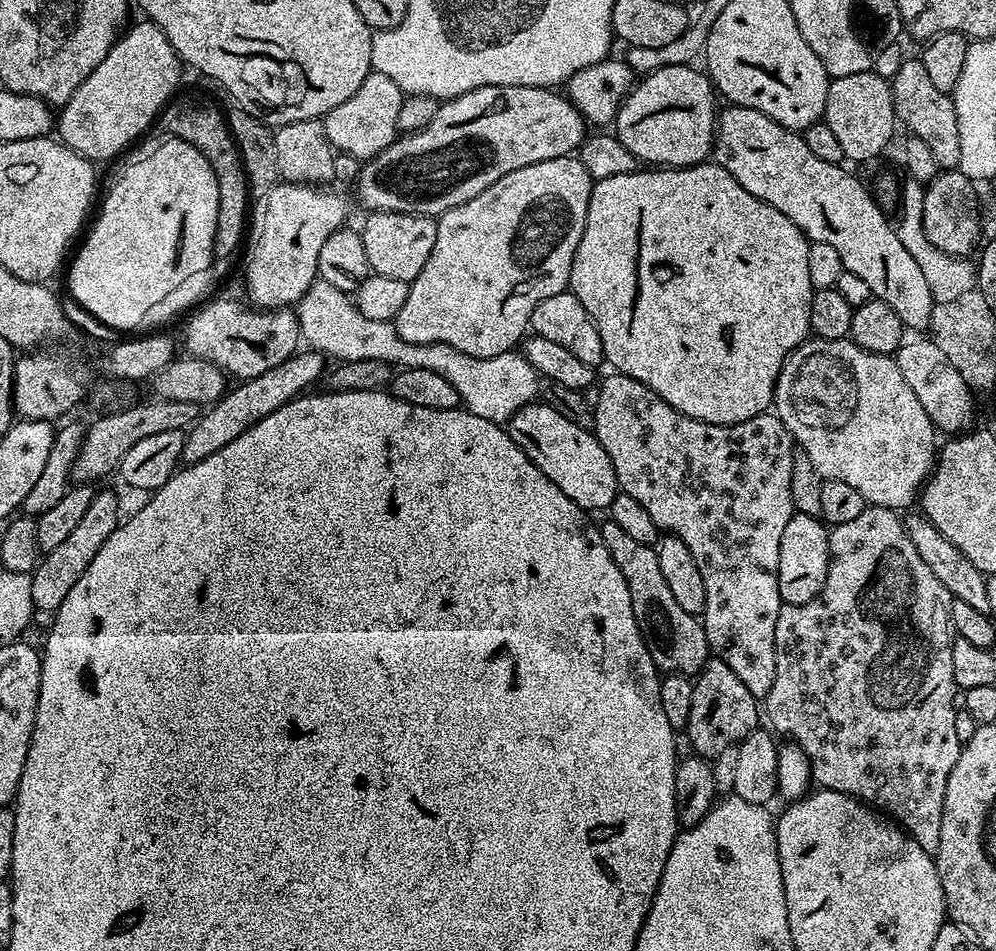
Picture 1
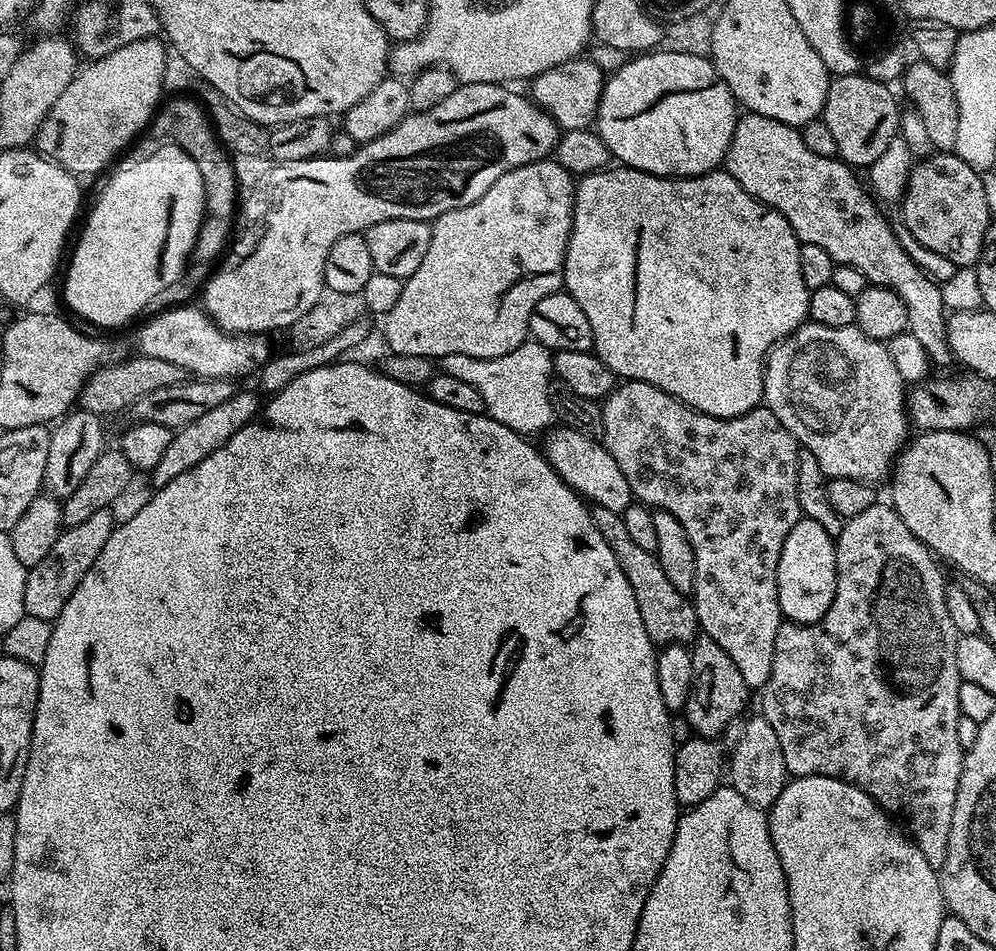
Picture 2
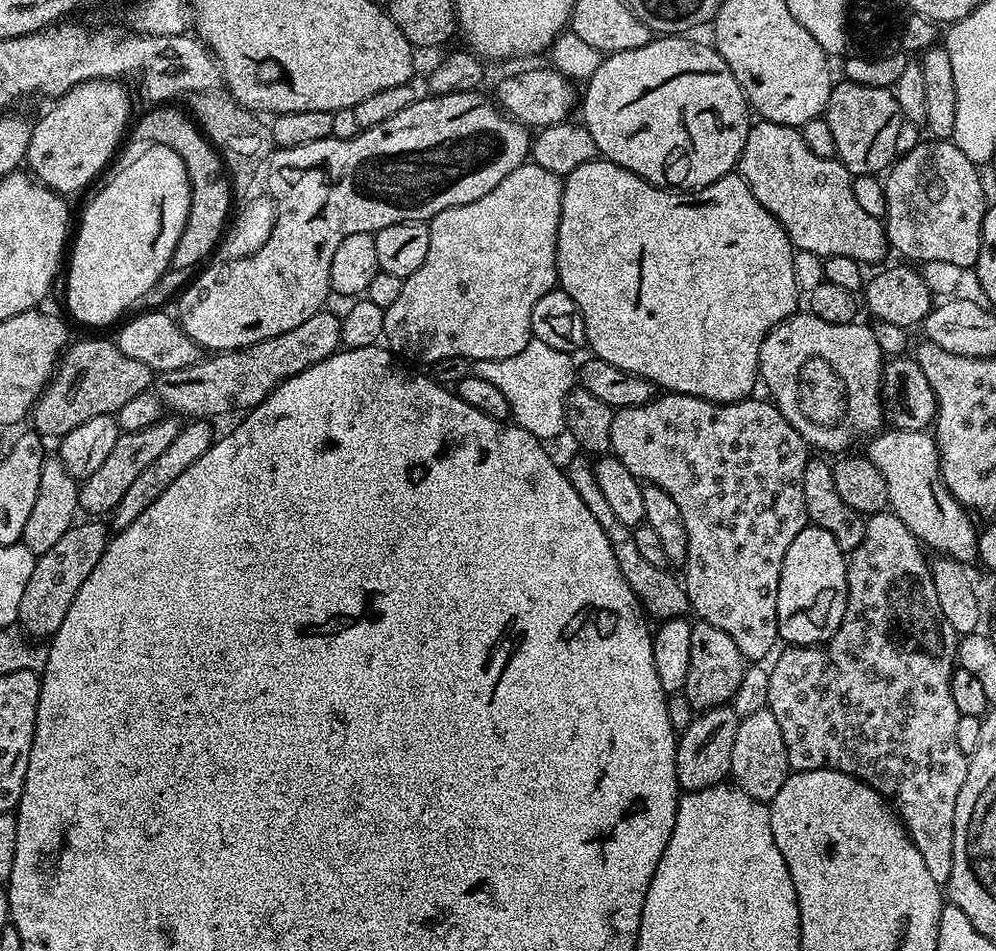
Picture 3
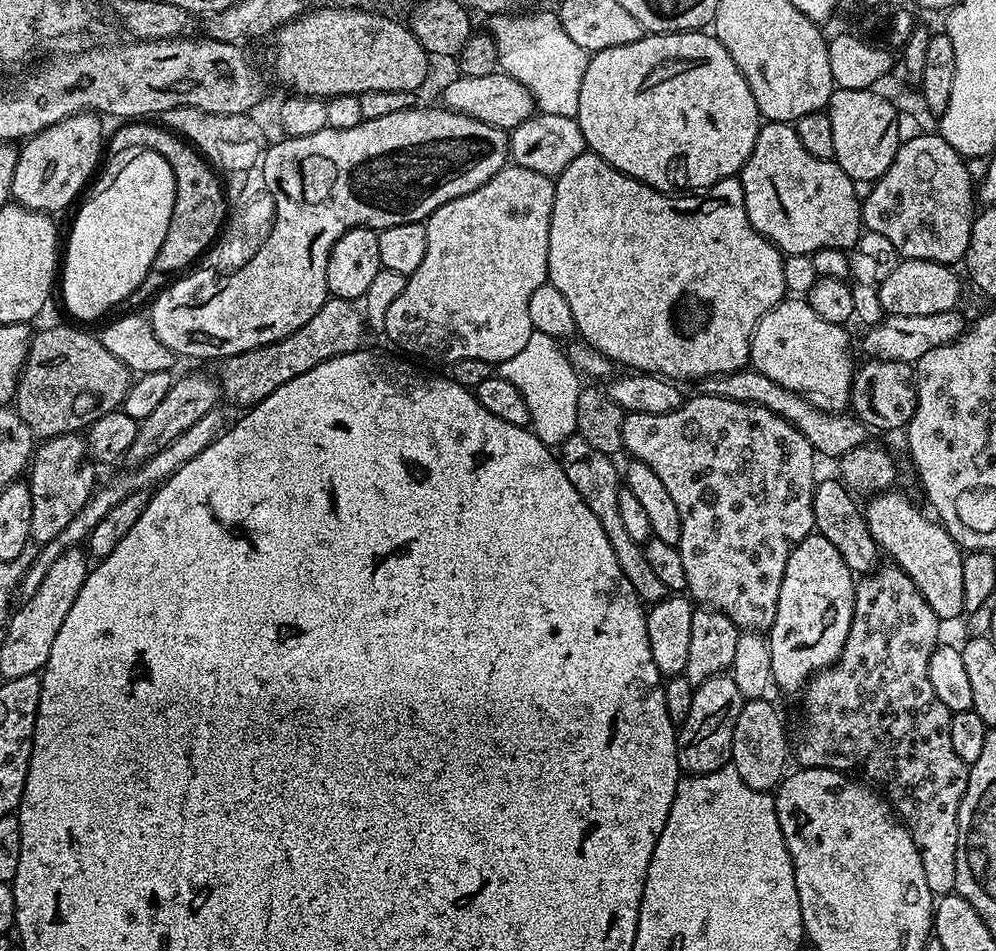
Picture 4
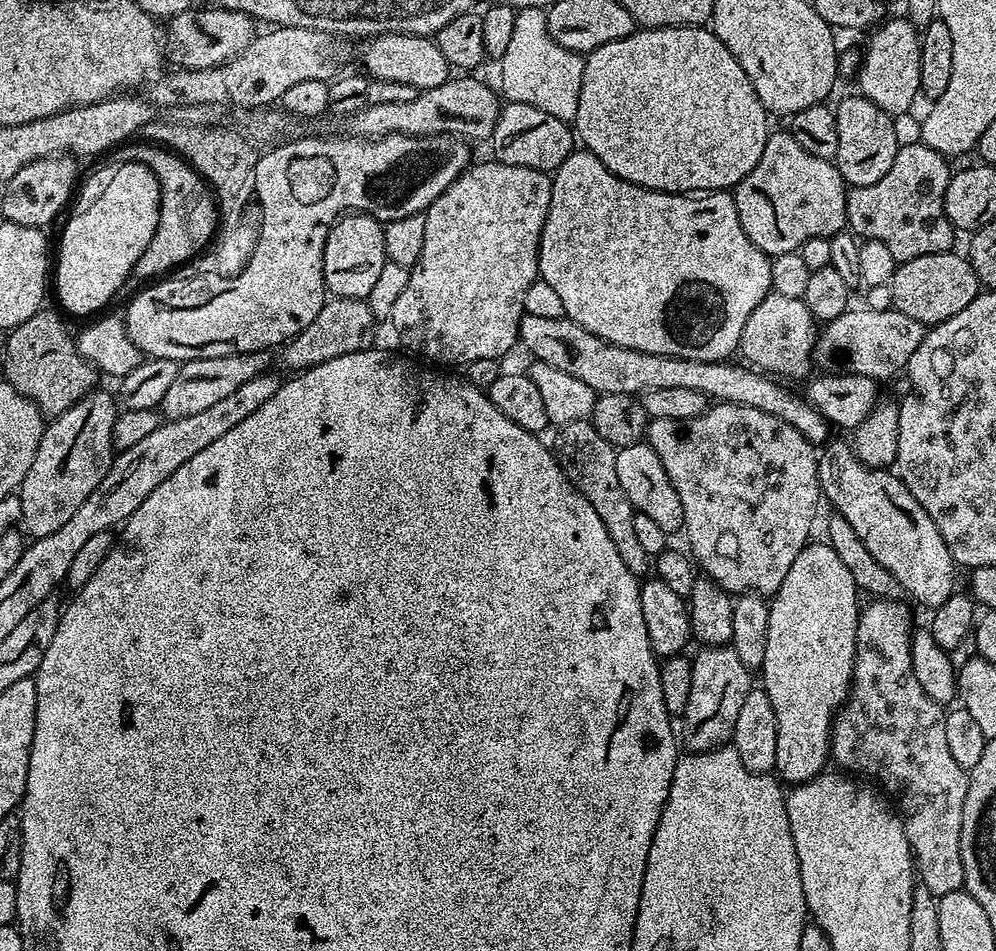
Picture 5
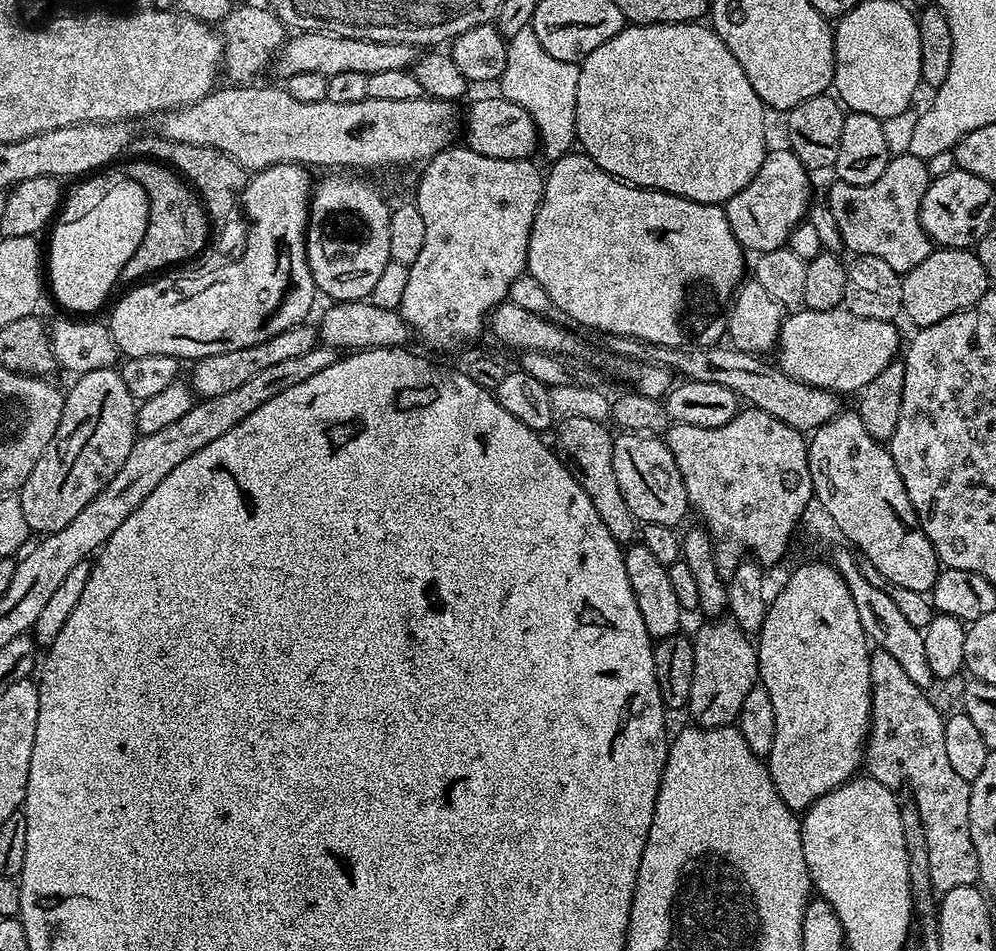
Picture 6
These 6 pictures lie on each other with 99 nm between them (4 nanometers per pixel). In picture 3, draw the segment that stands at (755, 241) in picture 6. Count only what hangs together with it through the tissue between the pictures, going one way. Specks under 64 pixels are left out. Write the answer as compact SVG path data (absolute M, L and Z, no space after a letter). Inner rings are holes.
M760 118L749 127L746 146L742 146L738 174L750 186L754 198L786 230L793 249L801 252L813 252L821 258L825 256L841 256L842 258L854 258L861 266L876 264L884 256L884 251L889 251L890 245L884 234L883 223L876 220L860 205L856 192L852 189L854 177L846 170L846 166L839 160L830 158L818 158L802 142L802 134L799 128L791 128L788 124L779 124Z

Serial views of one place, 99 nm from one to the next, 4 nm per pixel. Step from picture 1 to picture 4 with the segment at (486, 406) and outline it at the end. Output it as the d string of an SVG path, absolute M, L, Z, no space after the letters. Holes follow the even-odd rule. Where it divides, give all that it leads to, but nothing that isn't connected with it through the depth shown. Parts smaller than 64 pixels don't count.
M532 331L530 342L514 354L514 358L503 360L498 365L498 375L513 383L526 398L526 406L530 406L530 428L541 442L549 446L566 443L571 436L577 435L578 426L578 394L582 387L582 377L568 358L567 351L561 341L550 334Z

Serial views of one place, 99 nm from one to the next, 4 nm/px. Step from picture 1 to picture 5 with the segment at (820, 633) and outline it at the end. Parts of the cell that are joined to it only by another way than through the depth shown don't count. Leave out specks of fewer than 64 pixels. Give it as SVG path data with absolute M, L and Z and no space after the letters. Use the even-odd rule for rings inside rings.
M873 599L865 603L860 610L858 618L858 630L856 631L856 657L854 658L854 670L852 671L852 688L848 692L848 698L844 702L843 708L836 713L836 718L832 722L832 746L830 756L833 761L837 760L841 764L839 767L845 773L861 772L868 776L876 768L876 776L880 779L880 784L896 799L895 807L904 826L904 833L908 839L908 845L912 848L915 867L918 869L918 880L930 890L937 898L946 894L954 894L964 887L964 875L962 874L962 850L960 849L960 839L962 838L962 806L966 802L966 790L968 789L969 773L958 762L954 762L954 757L950 755L950 745L946 742L946 712L941 705L936 704L922 690L918 678L914 678L914 666L912 665L912 616L908 613L907 603L899 600Z

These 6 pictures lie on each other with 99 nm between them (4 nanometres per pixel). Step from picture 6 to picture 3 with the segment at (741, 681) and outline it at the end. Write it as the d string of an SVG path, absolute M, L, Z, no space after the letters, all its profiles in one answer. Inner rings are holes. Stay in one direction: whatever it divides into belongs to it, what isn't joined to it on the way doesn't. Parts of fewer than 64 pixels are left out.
M730 706L701 711L689 728L679 733L676 742L676 777L684 792L697 792L725 783L732 771L734 734L738 734L741 717Z

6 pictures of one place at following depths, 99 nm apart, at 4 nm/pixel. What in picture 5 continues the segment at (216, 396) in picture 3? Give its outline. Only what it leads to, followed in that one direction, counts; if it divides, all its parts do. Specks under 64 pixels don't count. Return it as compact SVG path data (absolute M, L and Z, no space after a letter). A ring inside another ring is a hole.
M345 296L325 299L322 310L318 310L318 318L314 318L314 322L306 326L306 330L299 332L293 340L289 340L279 349L280 360L289 368L289 373L295 374L305 372L306 369L318 366L322 362L330 362L330 358L342 358L342 354L364 352L367 348L373 347L375 340L372 339L376 336L376 327L378 327L378 321L371 313L367 299L346 298Z

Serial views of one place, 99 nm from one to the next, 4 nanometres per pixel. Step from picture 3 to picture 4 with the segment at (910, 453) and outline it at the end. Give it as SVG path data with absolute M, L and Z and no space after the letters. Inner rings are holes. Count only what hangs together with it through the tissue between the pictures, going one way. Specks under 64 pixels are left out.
M755 370L731 372L729 376L708 376L699 381L698 388L706 396L730 398L734 402L746 402L747 404L761 404L766 410L778 414L783 420L790 422L790 426L797 428L806 438L806 442L810 442L812 451L821 457L838 458L842 454L854 450L859 444L869 443L870 440L868 425L857 420L855 415L818 410L818 406L814 406L798 394L794 394L794 390L786 390L786 386L778 386L778 382L766 378L766 374Z

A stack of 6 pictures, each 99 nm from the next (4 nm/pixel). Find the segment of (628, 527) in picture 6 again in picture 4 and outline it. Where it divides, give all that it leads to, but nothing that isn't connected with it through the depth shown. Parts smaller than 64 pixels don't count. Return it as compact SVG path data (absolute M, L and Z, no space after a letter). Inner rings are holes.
M579 434L571 436L566 443L559 445L558 459L566 478L570 478L570 486L582 494L582 502L590 506L590 511L598 522L602 522L602 530L606 530L606 538L610 538L610 550L614 550L614 558L618 558L618 566L622 566L622 574L630 578L630 586L640 595L641 601L655 602L669 595L668 588L654 574L654 569L646 562L643 544L634 542L622 522L621 511L618 510L618 494L622 490L622 472L616 469L616 460L602 454L602 450L594 450L586 438Z

